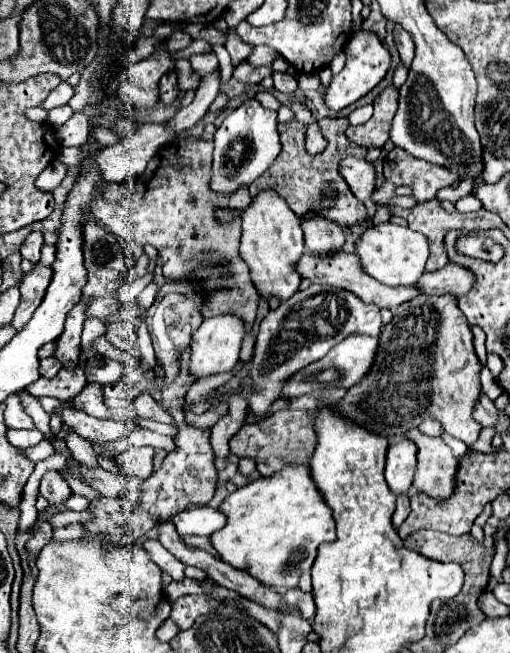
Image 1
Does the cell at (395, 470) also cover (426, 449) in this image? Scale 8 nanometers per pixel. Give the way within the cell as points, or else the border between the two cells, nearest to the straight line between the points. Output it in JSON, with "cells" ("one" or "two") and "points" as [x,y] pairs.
{"cells":"two","points":[[405,436],[409,438],[411,442],[414,442],[414,447],[417,447],[417,463],[416,470],[413,476],[412,485]]}

